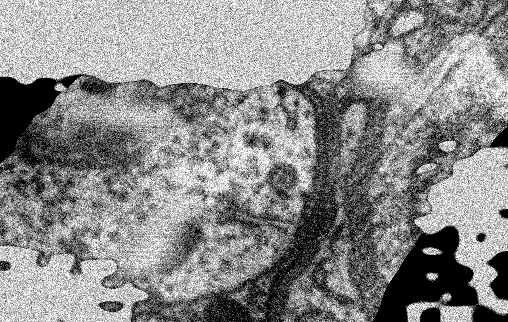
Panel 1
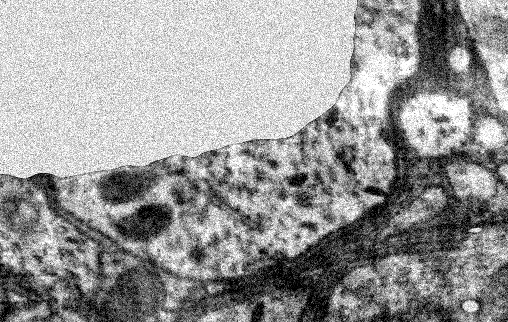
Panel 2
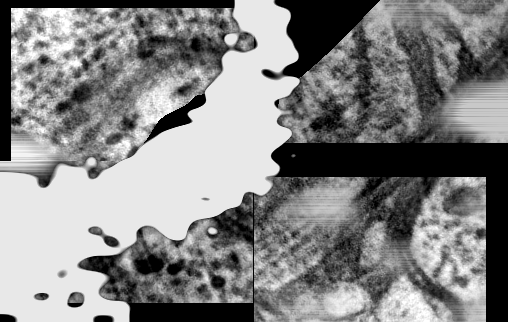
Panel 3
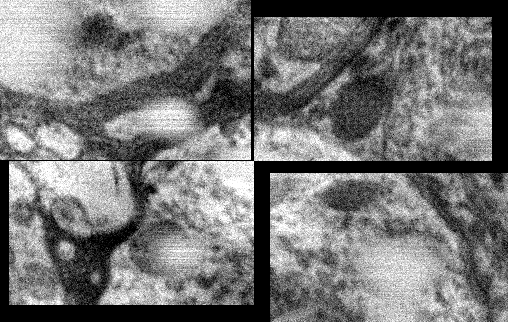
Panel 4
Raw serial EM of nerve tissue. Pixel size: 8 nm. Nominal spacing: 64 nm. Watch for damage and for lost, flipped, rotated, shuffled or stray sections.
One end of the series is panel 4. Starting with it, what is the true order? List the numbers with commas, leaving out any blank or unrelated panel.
4, 1, 3, 2

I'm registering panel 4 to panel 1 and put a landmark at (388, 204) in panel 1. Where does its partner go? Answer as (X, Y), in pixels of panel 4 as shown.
(174, 37)

